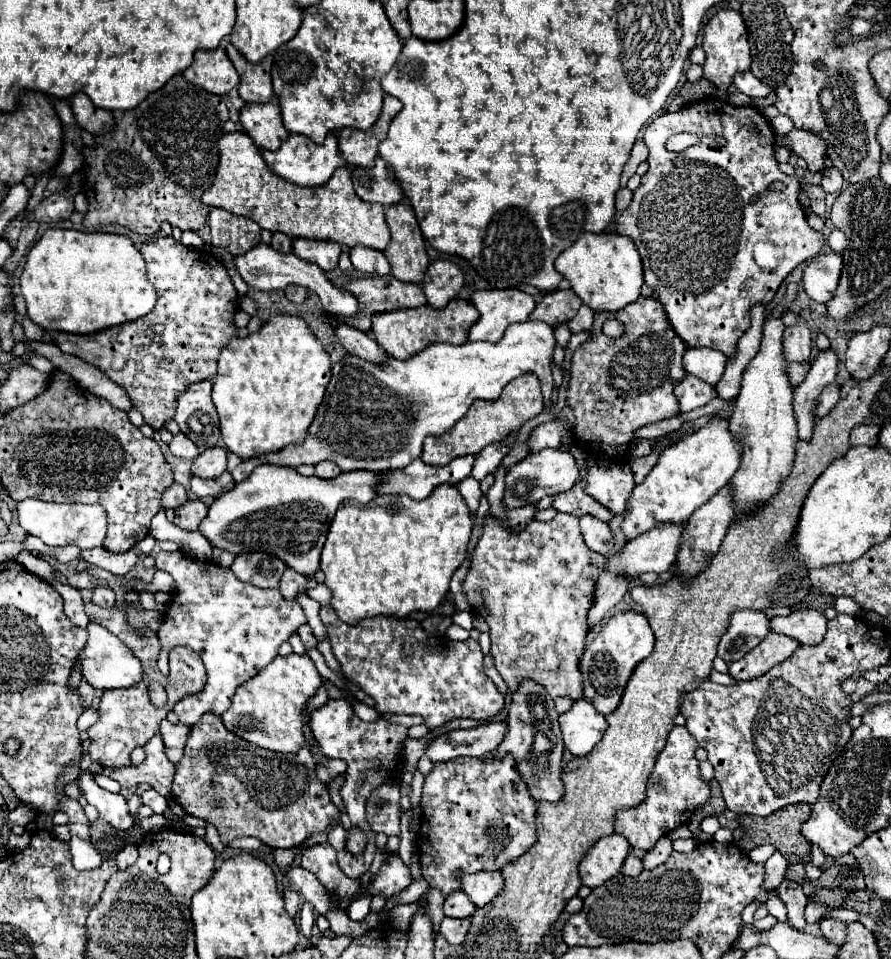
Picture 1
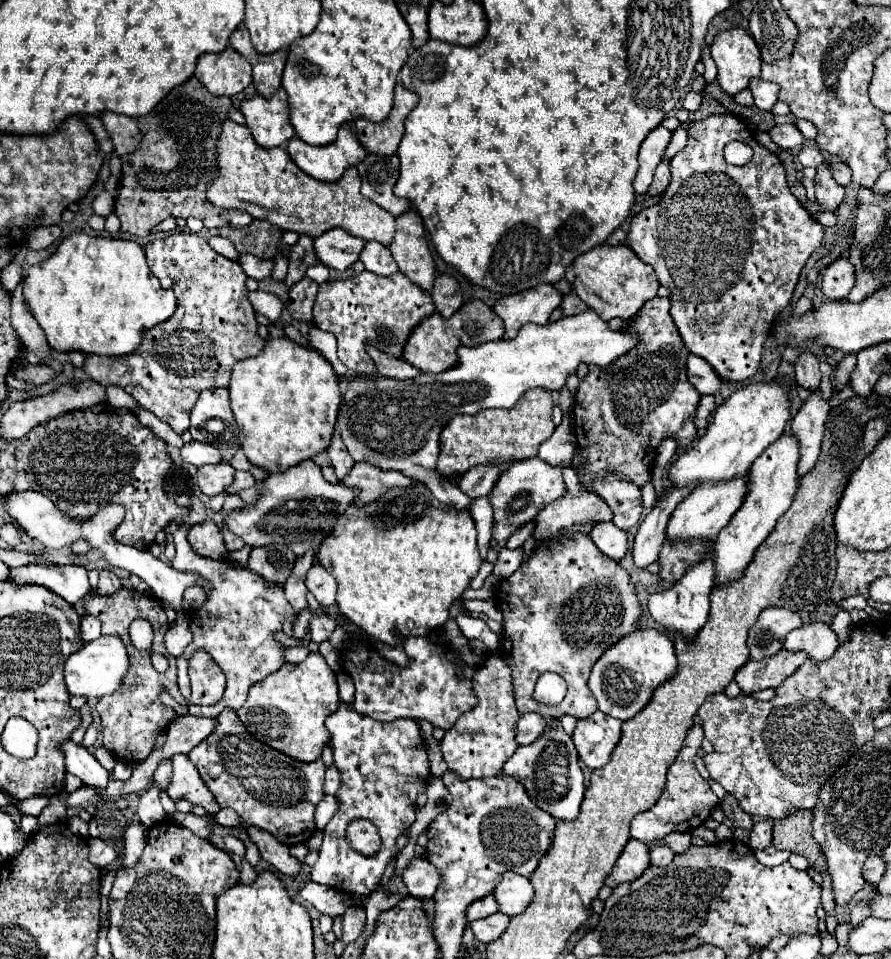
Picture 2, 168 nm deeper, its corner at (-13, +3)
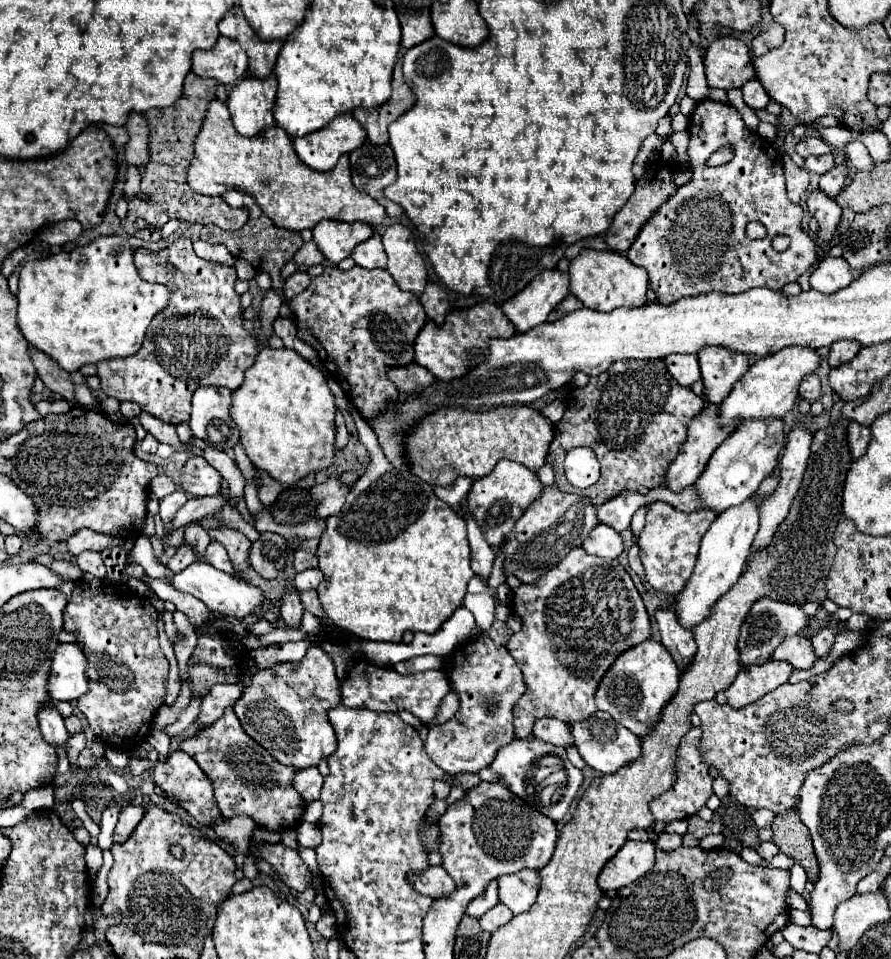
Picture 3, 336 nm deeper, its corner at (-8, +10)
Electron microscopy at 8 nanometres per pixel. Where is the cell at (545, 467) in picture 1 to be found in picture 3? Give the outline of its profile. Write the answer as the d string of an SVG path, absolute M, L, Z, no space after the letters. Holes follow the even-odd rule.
M501 460L495 470L479 480L473 482L471 492L467 494L465 502L459 504L459 514L461 516L473 516L475 522L479 524L485 540L489 542L491 548L499 548L499 544L505 540L505 536L511 532L515 526L517 518L525 512L525 508L539 496L543 490L543 484L537 480L535 472L529 468L515 464L511 460Z

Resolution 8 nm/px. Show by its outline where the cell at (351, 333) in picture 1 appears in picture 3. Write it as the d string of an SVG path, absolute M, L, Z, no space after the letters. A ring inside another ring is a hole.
M409 364L405 368L391 368L387 376L401 392L407 392L407 394L421 392L423 388L427 388L435 382L433 374L419 364Z

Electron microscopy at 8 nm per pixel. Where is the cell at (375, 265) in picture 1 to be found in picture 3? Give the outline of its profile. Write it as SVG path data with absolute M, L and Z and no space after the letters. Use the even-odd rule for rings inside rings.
M373 234L367 242L361 242L359 246L353 248L351 252L351 258L357 266L361 268L385 268L387 266L387 256L383 252L383 246L381 246L381 236L379 234Z

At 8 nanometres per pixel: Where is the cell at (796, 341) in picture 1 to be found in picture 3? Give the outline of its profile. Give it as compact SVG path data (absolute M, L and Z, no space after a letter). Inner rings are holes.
M811 374L807 376L803 382L801 382L801 390L799 390L799 396L807 402L815 402L821 394L821 382L817 378L817 374Z

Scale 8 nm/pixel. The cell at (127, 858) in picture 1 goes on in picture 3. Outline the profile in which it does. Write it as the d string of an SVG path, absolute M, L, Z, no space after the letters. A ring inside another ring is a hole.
M135 804L127 806L127 808L119 814L119 822L117 822L115 830L113 830L113 840L115 840L117 844L121 844L123 840L127 840L127 836L129 836L129 834L135 830L135 826L141 822L143 814L145 814L145 808L143 808L143 806L135 806Z

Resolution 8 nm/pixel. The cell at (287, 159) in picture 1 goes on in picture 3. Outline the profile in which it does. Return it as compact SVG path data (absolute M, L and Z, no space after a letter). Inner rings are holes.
M339 114L319 132L295 138L293 146L307 166L311 166L313 170L327 172L337 164L341 154L359 148L365 138L365 128L351 114Z

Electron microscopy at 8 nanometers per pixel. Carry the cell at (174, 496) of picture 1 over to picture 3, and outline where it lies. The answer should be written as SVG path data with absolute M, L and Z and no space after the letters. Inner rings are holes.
M191 522L191 524L185 526L185 542L187 542L187 546L195 546L195 552L199 556L197 560L205 560L203 552L209 546L211 538L205 530L201 530L201 526L197 522Z

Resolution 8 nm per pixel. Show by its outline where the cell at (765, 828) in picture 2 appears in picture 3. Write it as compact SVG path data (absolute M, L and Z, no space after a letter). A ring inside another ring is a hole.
M755 810L755 812L751 814L751 818L753 818L753 822L757 824L757 828L765 828L765 826L771 826L775 814L769 812L769 810Z

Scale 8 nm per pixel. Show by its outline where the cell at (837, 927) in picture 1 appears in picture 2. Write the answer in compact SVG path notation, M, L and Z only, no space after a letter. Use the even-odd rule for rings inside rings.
M862 903L852 905L852 909L850 909L850 925L852 927L858 927L866 917L870 917L868 905L862 905Z

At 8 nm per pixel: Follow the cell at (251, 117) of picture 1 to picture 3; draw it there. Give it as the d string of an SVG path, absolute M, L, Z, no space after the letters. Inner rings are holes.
M243 78L233 86L227 98L233 126L243 136L255 136L265 128L275 126L273 104L277 94L277 78Z

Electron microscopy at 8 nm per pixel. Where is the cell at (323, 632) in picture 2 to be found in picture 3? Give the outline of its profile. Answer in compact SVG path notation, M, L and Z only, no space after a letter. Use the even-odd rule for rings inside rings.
M311 590L311 592L299 592L299 596L301 596L301 604L305 604L305 610L309 610L317 618L323 618L323 612L319 608L319 598L317 598L315 590Z

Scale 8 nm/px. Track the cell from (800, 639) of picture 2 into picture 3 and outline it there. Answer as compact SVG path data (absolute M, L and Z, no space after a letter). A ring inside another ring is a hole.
M789 636L775 648L771 660L789 662L795 670L809 670L815 664L815 652L811 652L811 640L805 636Z

